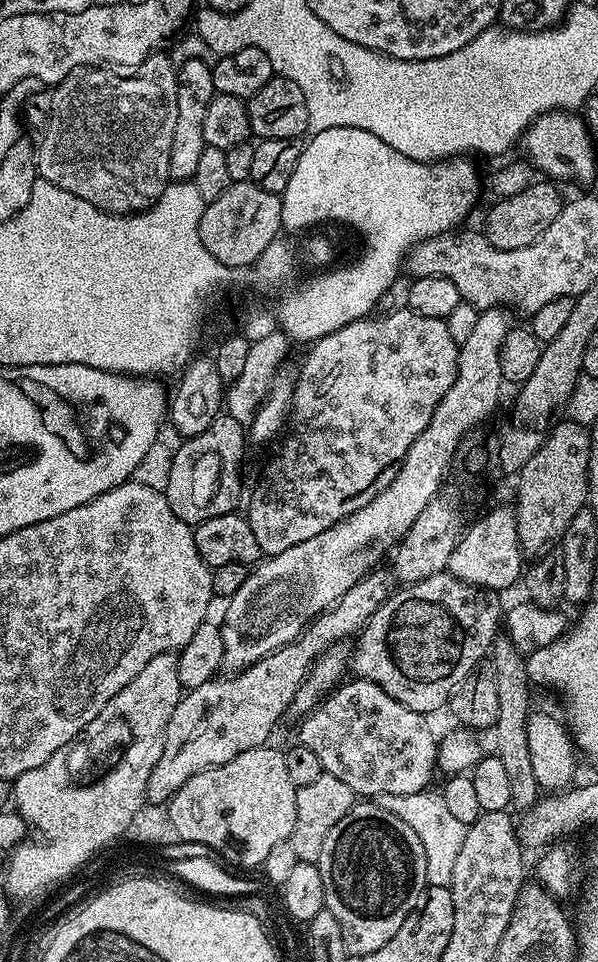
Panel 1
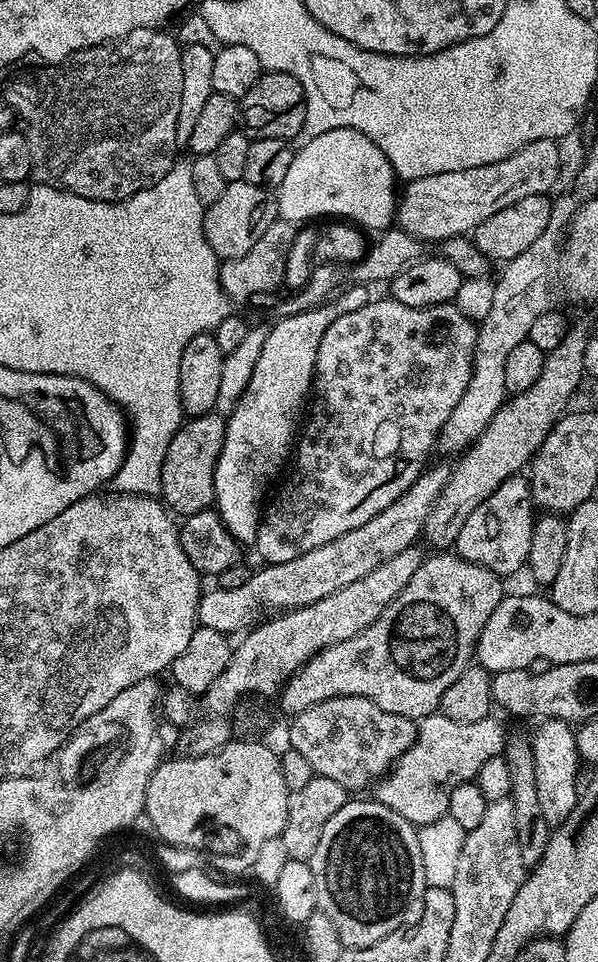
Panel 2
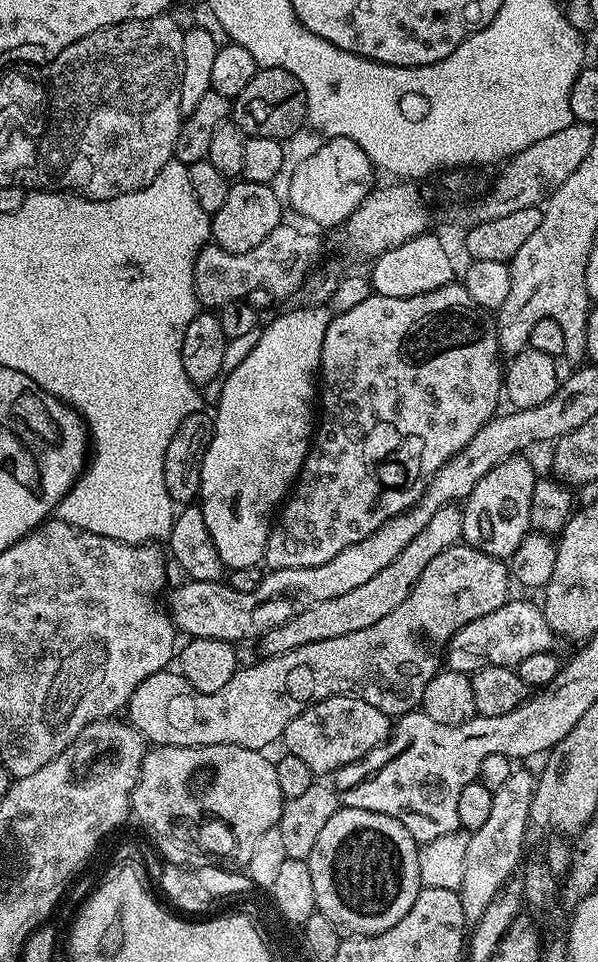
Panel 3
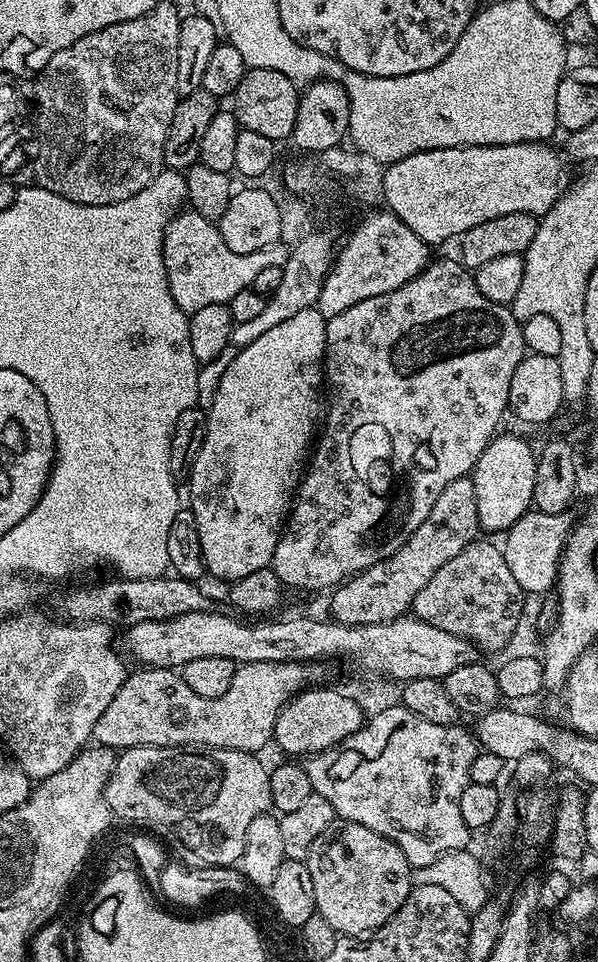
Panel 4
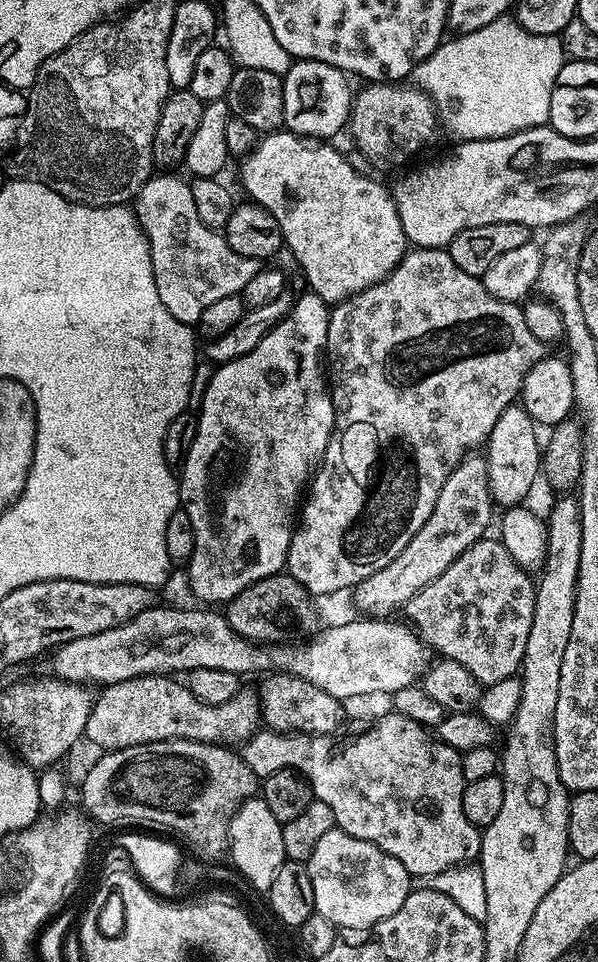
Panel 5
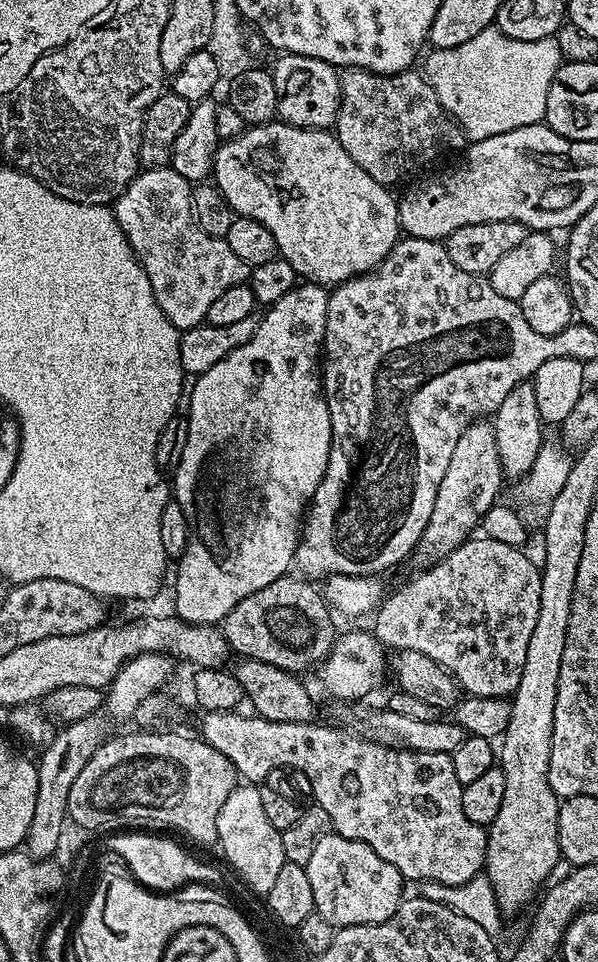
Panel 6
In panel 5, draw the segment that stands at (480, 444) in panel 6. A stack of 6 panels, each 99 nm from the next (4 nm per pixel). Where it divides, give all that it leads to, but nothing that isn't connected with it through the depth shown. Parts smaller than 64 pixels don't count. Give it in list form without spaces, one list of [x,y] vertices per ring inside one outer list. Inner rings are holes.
[[[469,454],[462,463],[454,466],[450,478],[442,482],[442,491],[438,494],[438,502],[434,502],[434,510],[430,510],[430,518],[426,518],[422,530],[410,538],[402,554],[398,554],[390,566],[382,566],[382,570],[356,585],[351,596],[360,611],[357,613],[368,618],[388,618],[407,606],[422,589],[434,582],[434,578],[438,578],[438,574],[450,567],[450,562],[485,539],[487,532],[484,531],[492,520],[492,508],[494,501],[488,481],[487,459],[480,454]]]

